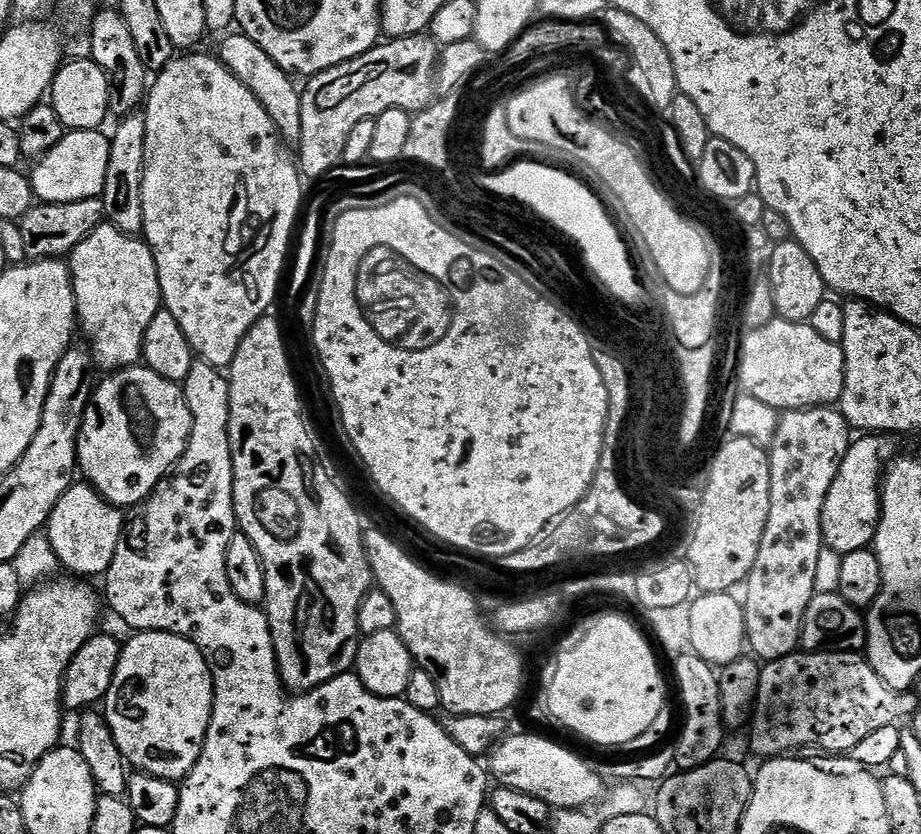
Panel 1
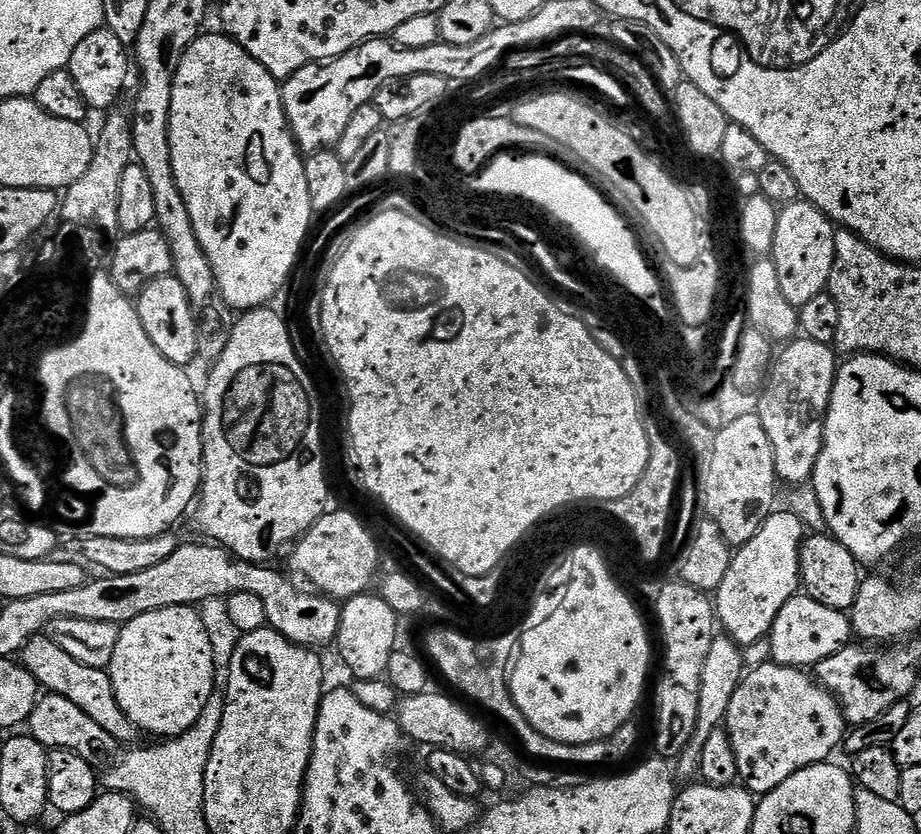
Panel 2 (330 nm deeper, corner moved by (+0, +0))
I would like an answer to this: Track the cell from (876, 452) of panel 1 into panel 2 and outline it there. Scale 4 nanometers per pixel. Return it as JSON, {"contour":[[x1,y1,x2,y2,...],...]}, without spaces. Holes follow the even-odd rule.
{"contour":[[776,510,766,518,766,522,762,522,762,530,758,530,750,542,733,551,730,570,726,570,726,578,722,578,722,586,718,586,714,594,714,607,723,635,729,636,741,649,767,637,774,618,778,618,778,610,782,610,782,606,786,606,786,602,790,602,790,598,801,591,800,546,804,543,805,535,804,523,793,512]]}

